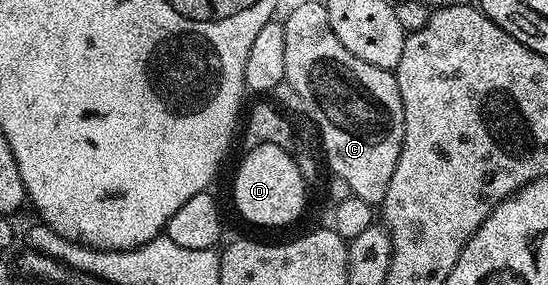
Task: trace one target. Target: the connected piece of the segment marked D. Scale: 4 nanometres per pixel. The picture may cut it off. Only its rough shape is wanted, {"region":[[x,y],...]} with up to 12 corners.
{"region":[[261,144],[235,174],[235,206],[255,226],[303,214],[291,150]]}

